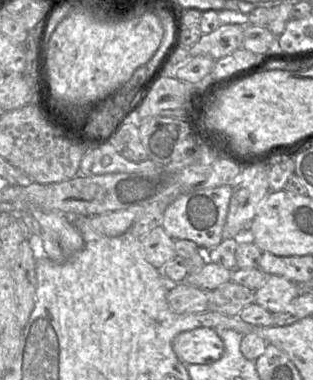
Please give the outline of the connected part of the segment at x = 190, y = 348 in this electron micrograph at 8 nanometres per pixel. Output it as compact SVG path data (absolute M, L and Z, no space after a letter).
M200 327L176 335L172 349L183 364L211 364L221 358L224 345L214 329Z

